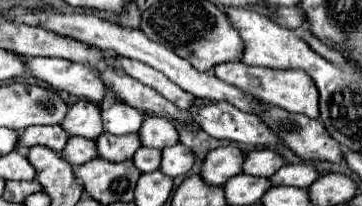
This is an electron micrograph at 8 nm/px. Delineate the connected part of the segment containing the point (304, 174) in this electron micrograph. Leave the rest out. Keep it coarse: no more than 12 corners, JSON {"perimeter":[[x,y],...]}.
{"perimeter":[[283,166],[271,182],[299,182],[291,186],[309,188],[321,172],[315,166]]}

